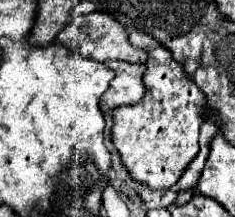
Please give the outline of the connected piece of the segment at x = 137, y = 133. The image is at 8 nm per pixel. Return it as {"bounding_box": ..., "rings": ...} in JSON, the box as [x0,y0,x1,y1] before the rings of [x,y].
{"bounding_box":[113,29,209,189],"rings":[[[131,29],[129,41],[133,47],[145,49],[149,55],[147,71],[143,75],[147,91],[139,103],[113,111],[113,145],[121,153],[121,159],[135,181],[145,183],[153,189],[169,189],[179,181],[187,165],[199,153],[197,139],[209,111],[207,97],[187,77],[183,65],[173,59],[171,51],[155,37]]]}

